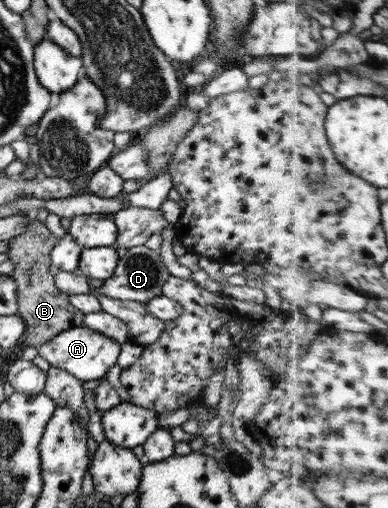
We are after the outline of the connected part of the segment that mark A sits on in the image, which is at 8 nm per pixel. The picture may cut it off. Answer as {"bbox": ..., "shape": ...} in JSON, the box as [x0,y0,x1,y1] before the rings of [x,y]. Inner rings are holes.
{"bbox":[36,325,120,383],"shape":[[[81,325],[57,333],[56,336],[39,345],[36,351],[38,357],[42,357],[44,361],[49,363],[49,367],[62,369],[83,383],[90,380],[98,380],[105,376],[106,371],[114,363],[117,363],[119,345],[120,343],[117,341]]]}

